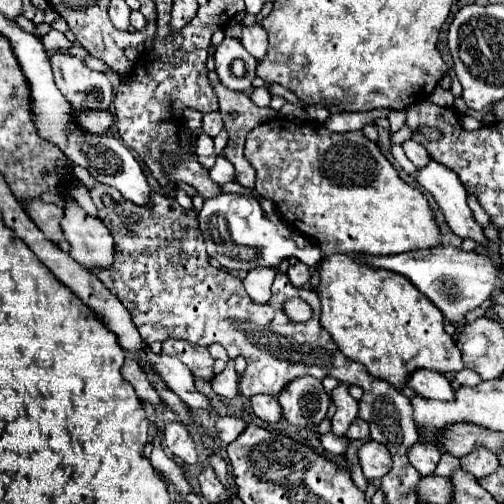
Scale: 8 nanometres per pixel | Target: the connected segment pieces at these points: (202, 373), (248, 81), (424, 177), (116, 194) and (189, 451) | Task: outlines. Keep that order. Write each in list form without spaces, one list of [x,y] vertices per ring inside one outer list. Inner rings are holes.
[[[167,339],[167,341],[163,341],[163,353],[185,363],[193,371],[195,377],[199,377],[203,381],[213,379],[215,359],[211,357],[207,347],[201,347],[201,345],[189,343],[189,341],[179,341],[179,339]]]
[[[225,37],[223,43],[215,51],[215,73],[219,75],[221,83],[233,91],[251,91],[253,89],[253,79],[257,77],[257,59],[245,51],[239,39]],[[235,59],[241,59],[245,63],[245,75],[239,79],[231,73],[231,63]]]
[[[429,159],[425,167],[419,167],[415,171],[415,179],[425,191],[429,191],[435,197],[455,235],[459,235],[461,239],[487,243],[481,227],[473,219],[473,213],[467,205],[467,191],[461,185],[455,171]]]
[[[97,183],[97,185],[89,191],[89,194],[98,209],[101,209],[102,207],[102,195],[110,195],[116,201],[119,201],[120,203],[124,202],[124,200],[122,200],[124,199],[123,195],[117,189],[101,183]]]
[[[171,421],[171,423],[165,425],[165,447],[171,455],[181,457],[189,465],[198,461],[195,441],[189,435],[189,431],[185,429],[185,425],[179,423],[179,421]]]

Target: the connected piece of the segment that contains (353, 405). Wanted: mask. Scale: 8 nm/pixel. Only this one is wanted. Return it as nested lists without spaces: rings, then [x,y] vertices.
[[[341,383],[333,393],[331,393],[333,403],[337,405],[337,413],[333,415],[331,423],[333,423],[333,433],[337,437],[345,437],[349,425],[357,419],[359,415],[359,403],[349,395],[347,385]]]

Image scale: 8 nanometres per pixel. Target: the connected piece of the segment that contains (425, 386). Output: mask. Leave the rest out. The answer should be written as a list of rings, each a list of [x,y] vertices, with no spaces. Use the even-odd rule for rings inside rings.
[[[417,369],[407,377],[407,385],[417,393],[427,399],[439,399],[439,401],[449,401],[453,399],[453,387],[449,385],[447,377],[429,371],[429,369]]]

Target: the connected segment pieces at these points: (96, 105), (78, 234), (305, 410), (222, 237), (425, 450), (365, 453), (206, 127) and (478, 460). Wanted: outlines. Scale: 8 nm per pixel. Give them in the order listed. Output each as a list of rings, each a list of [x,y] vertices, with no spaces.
[[[61,51],[49,53],[49,63],[53,67],[57,89],[69,99],[71,105],[83,107],[83,109],[109,109],[111,107],[115,93],[113,93],[111,81],[107,79],[105,73],[93,71],[85,65],[85,59],[75,57],[75,55],[67,55],[67,53],[61,53]]]
[[[67,203],[63,231],[71,245],[71,257],[85,269],[109,269],[113,265],[113,237],[101,219],[87,215],[79,205]]]
[[[313,377],[289,383],[277,401],[283,407],[283,417],[301,429],[315,429],[325,419],[329,407],[329,395],[323,391],[321,381]]]
[[[223,193],[217,195],[217,199],[207,199],[199,211],[199,229],[207,253],[225,269],[251,271],[255,267],[277,267],[287,257],[297,257],[301,263],[311,267],[323,257],[317,243],[311,243],[309,237],[289,229],[277,213],[267,215],[257,199],[239,193]]]
[[[417,443],[417,445],[409,451],[409,461],[411,461],[411,465],[413,465],[421,475],[433,475],[435,469],[437,469],[439,457],[441,457],[439,449],[429,447],[429,445],[423,445],[423,443]]]
[[[365,441],[359,449],[359,463],[363,475],[371,481],[379,481],[393,467],[393,457],[389,449],[377,441]]]
[[[209,111],[203,115],[203,127],[201,127],[203,133],[215,137],[221,131],[221,127],[223,127],[223,119],[219,111]]]
[[[475,451],[473,455],[465,455],[461,459],[461,469],[471,473],[475,479],[487,477],[493,471],[497,471],[499,459],[495,455],[489,455],[489,451]]]

